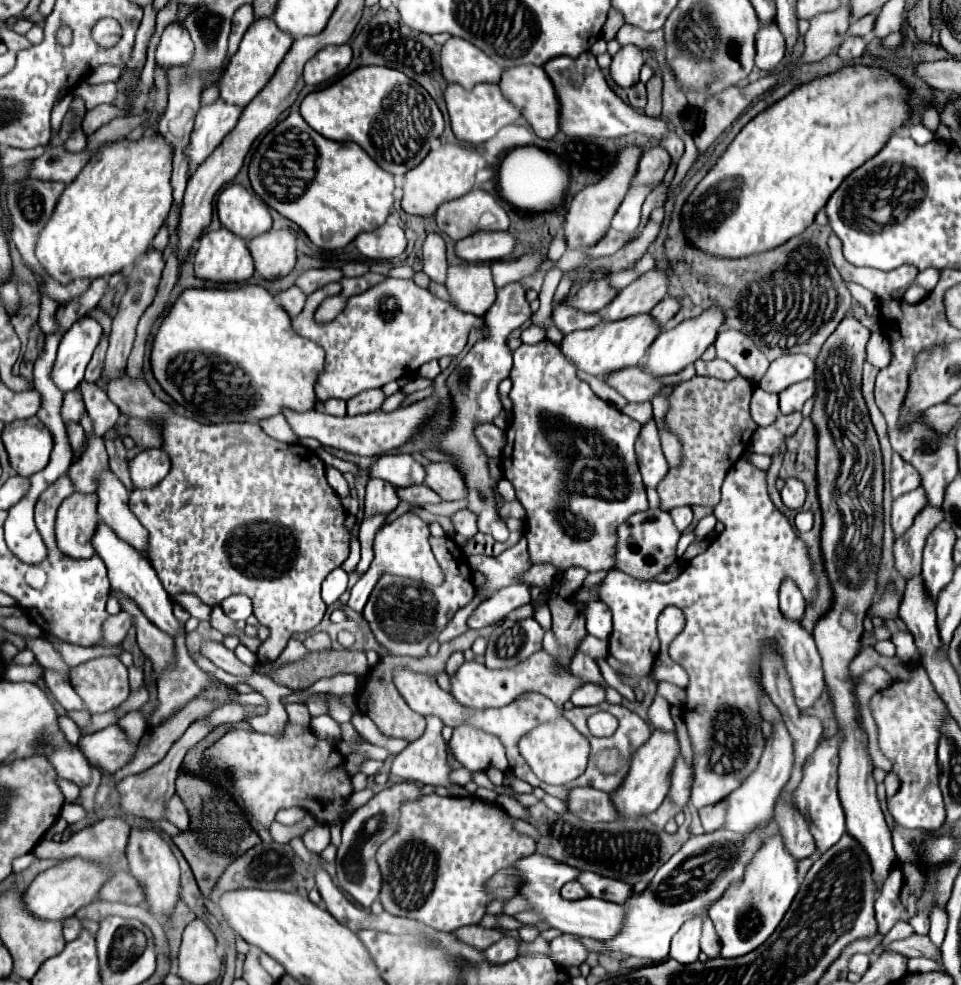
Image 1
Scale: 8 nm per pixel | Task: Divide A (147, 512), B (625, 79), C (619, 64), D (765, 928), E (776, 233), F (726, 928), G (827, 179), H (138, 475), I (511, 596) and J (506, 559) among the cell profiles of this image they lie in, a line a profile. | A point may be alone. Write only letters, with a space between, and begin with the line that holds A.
A
B C
D F
E G
H
I
J

